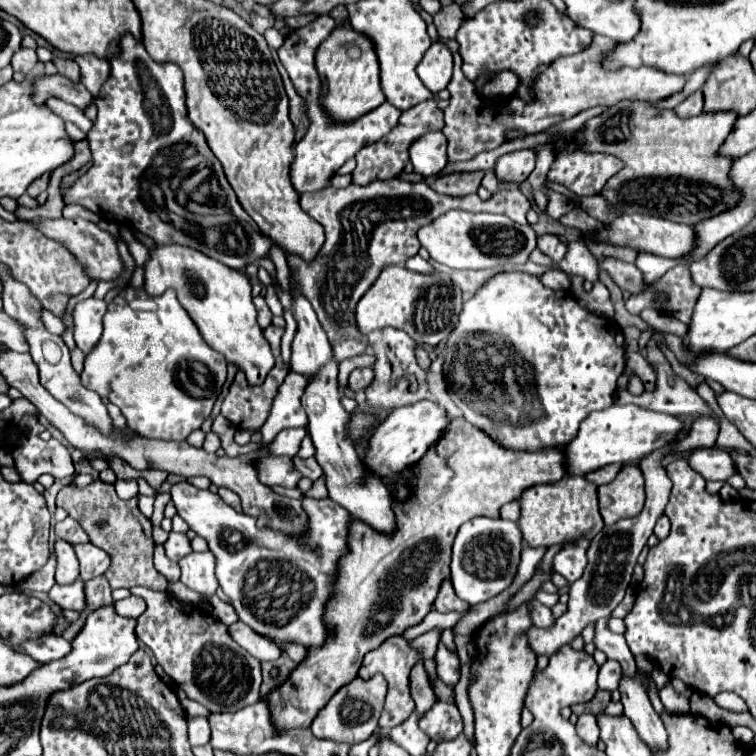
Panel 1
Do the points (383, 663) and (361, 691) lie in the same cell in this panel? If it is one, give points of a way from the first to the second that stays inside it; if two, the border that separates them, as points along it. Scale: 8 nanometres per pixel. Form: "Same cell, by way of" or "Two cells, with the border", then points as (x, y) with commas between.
Two cells, with the border (358, 677), (367, 681), (373, 679), (373, 676), (383, 675), (388, 684), (386, 699), (384, 699), (381, 715), (378, 717), (378, 729)

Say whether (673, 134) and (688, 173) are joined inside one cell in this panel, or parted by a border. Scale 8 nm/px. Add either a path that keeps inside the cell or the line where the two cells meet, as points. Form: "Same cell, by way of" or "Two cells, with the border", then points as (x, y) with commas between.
Same cell, by way of (684, 154)

